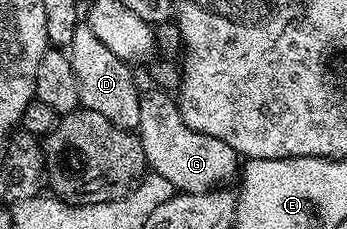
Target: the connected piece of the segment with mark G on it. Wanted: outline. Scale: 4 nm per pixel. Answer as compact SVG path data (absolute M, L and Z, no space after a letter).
M146 92L141 98L139 127L135 131L141 139L146 166L152 172L163 175L174 190L182 193L208 193L229 183L232 177L234 180L239 173L239 155L236 151L227 147L223 139L191 131L191 127L183 123L176 100L168 92L152 92Z

